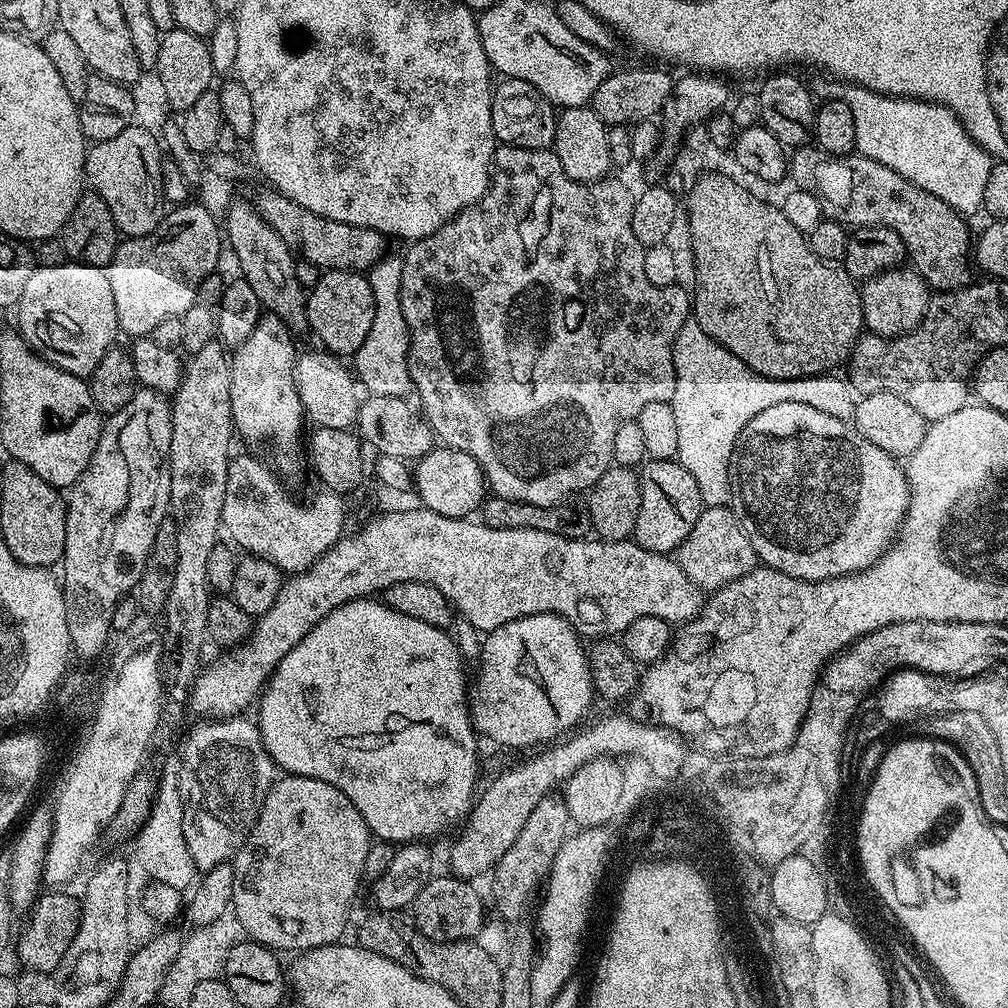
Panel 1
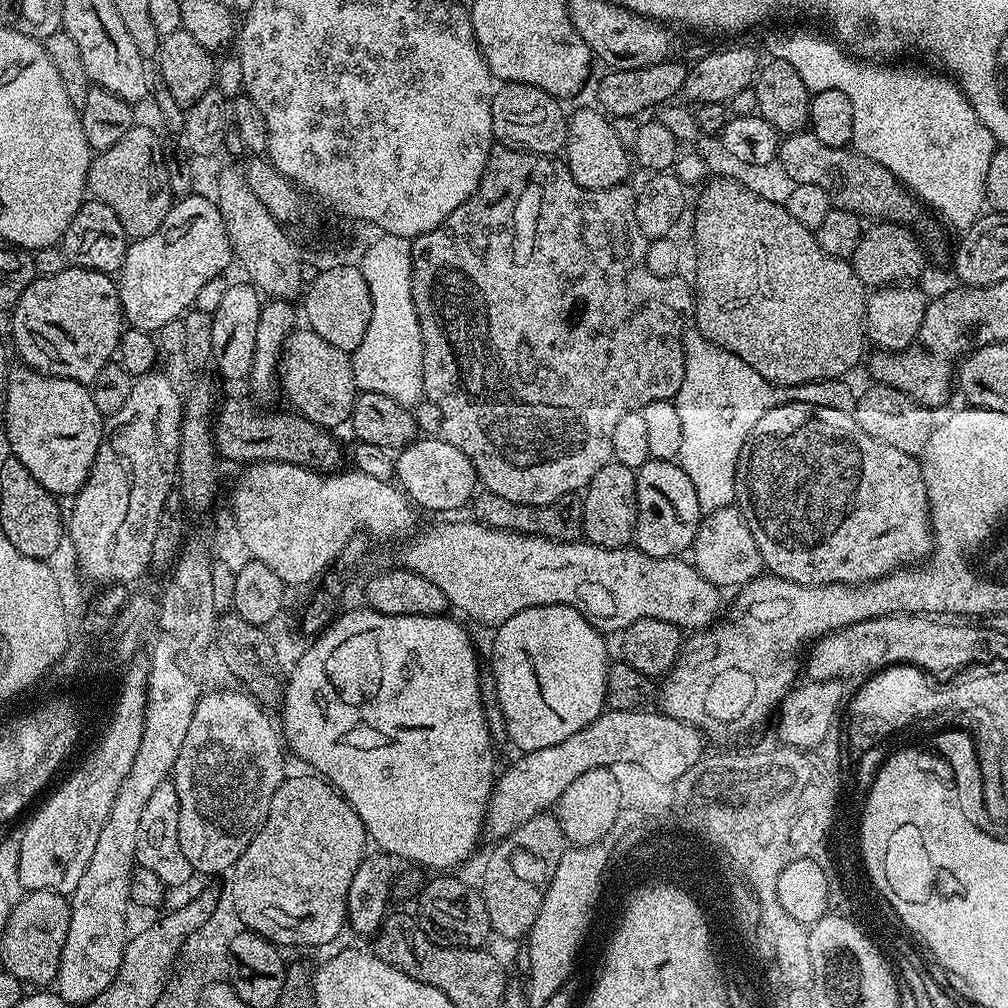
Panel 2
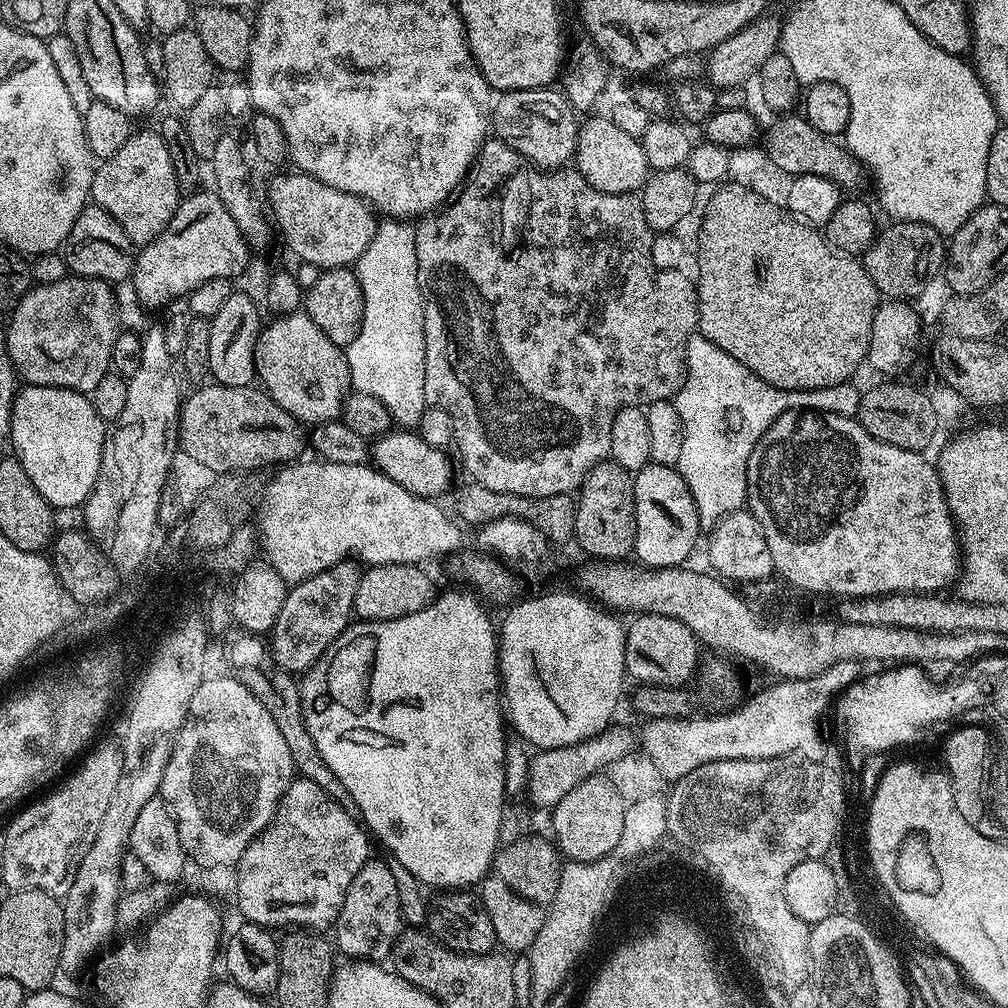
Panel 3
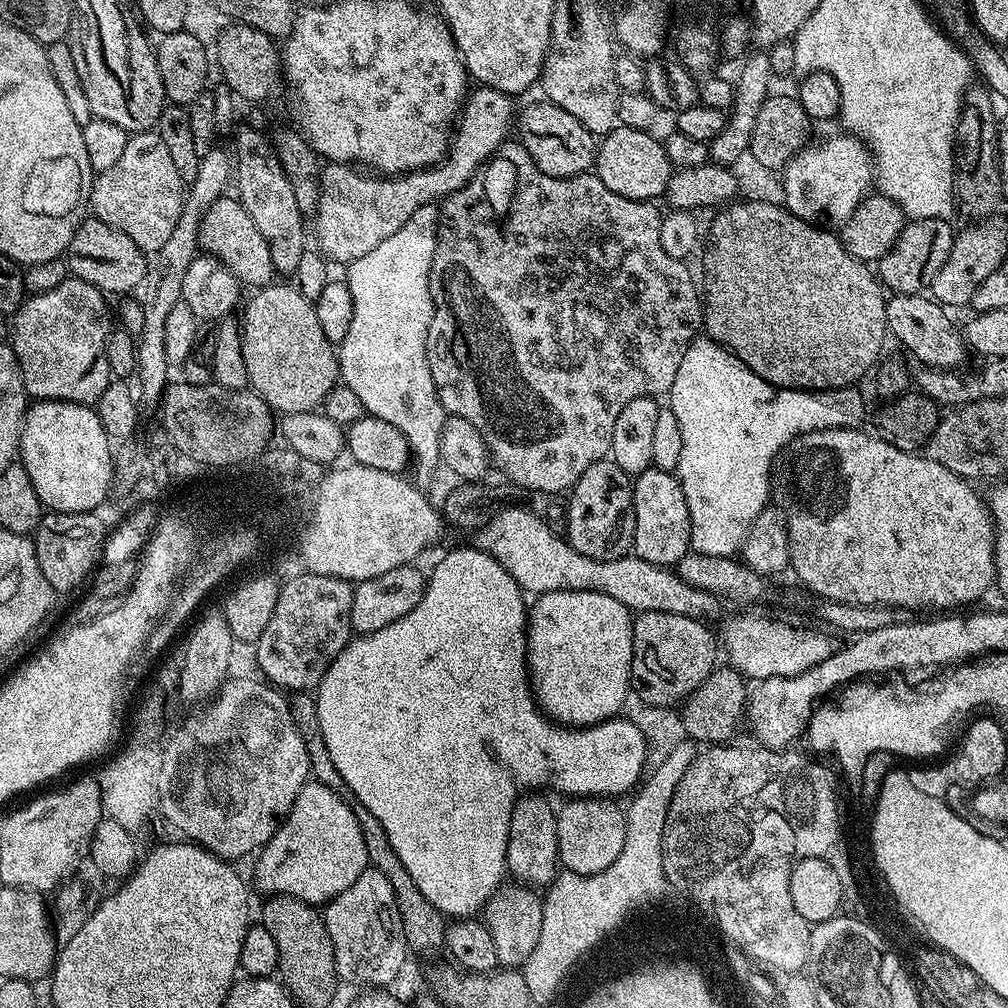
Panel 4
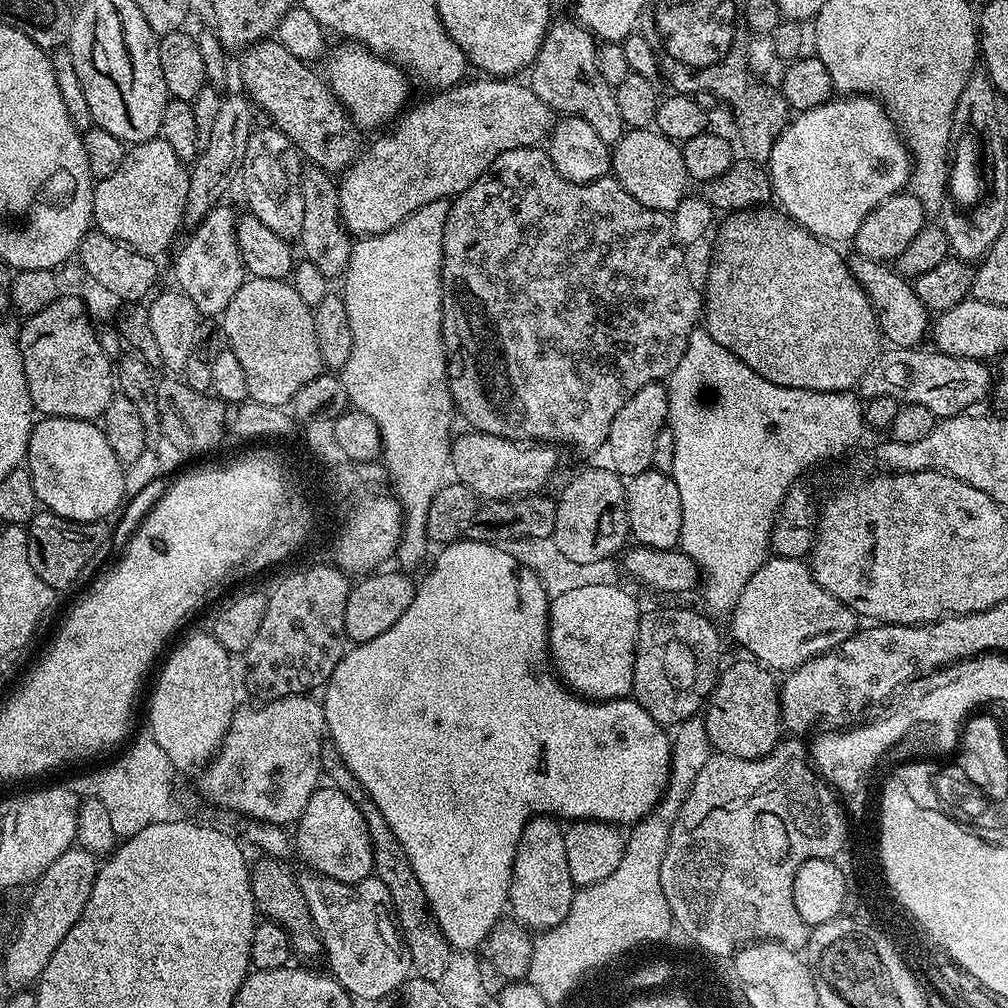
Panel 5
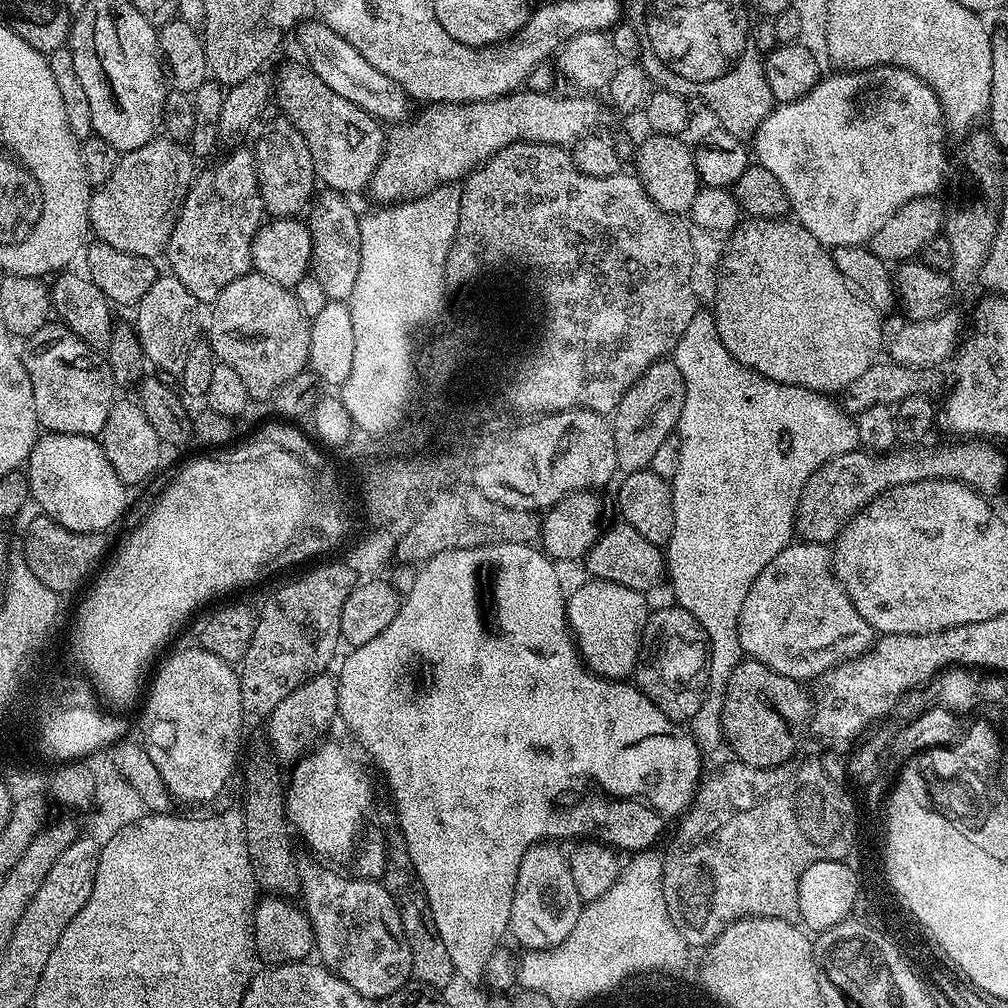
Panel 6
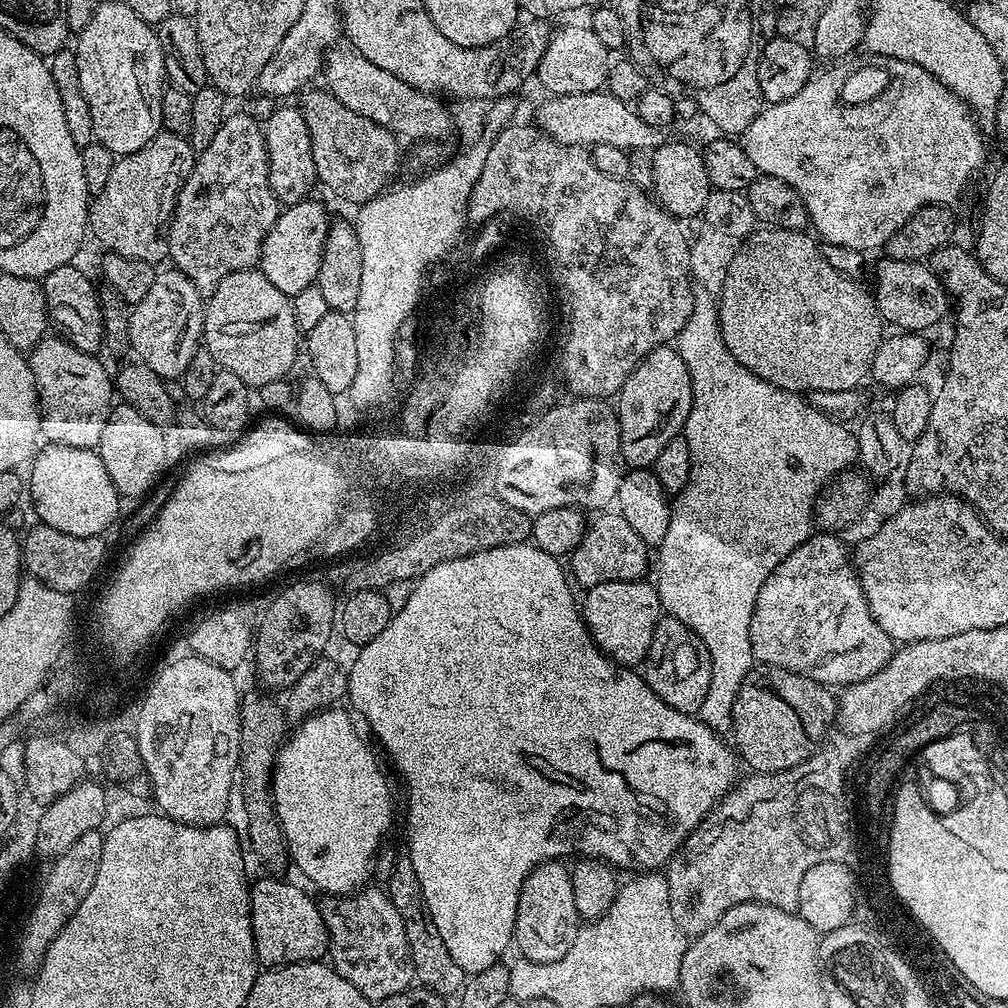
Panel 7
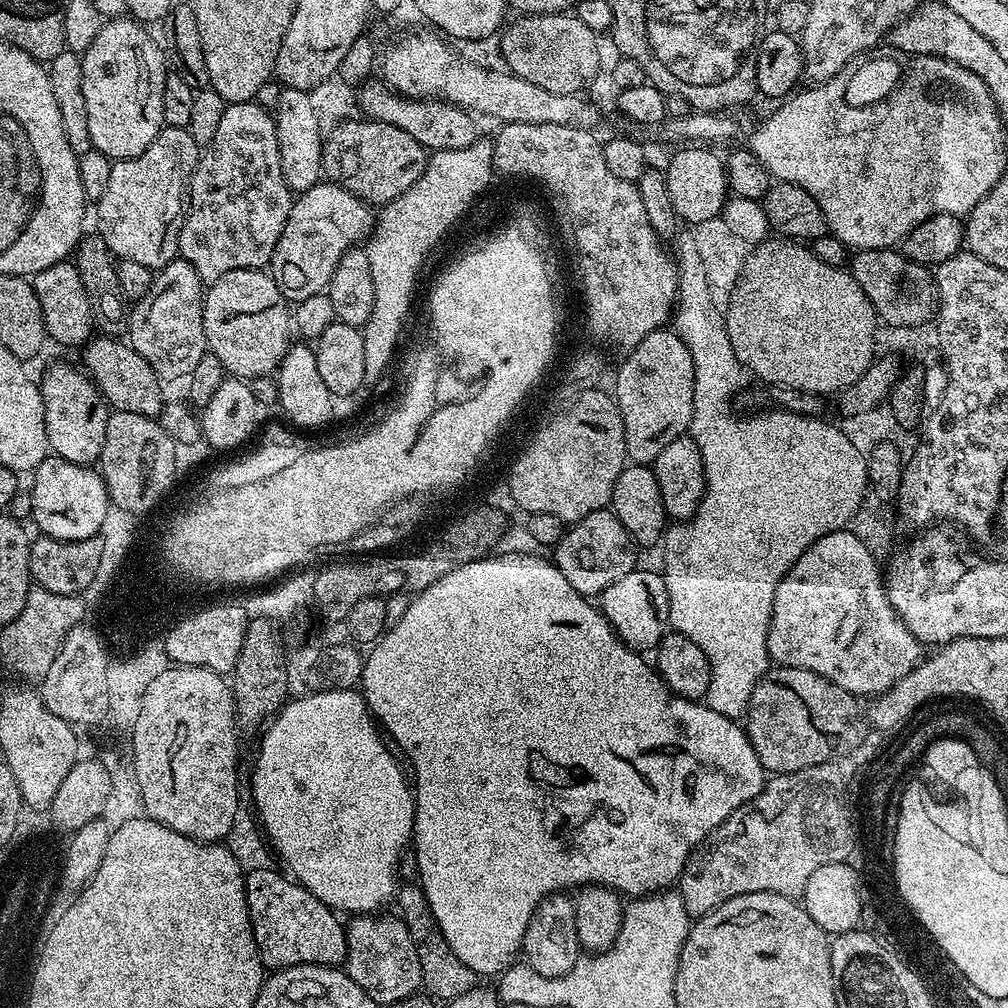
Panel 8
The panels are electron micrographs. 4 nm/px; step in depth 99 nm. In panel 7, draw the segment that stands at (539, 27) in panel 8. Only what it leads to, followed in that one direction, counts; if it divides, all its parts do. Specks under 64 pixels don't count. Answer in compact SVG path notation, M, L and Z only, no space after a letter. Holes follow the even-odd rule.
M572 24L569 28L560 28L551 33L546 54L542 54L542 62L538 69L538 81L548 94L565 96L579 92L598 92L607 85L609 45L604 44L599 34L591 28L580 24Z

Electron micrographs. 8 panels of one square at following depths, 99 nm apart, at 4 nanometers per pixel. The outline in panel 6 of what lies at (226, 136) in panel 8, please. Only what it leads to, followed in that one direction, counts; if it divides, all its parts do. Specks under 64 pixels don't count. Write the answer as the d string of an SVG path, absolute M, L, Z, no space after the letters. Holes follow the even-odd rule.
M251 151L236 152L233 156L228 157L222 161L221 164L216 164L213 168L208 168L204 173L197 175L193 179L192 186L189 188L186 198L182 202L180 212L176 216L176 225L170 234L170 242L166 249L166 257L168 256L168 264L171 275L178 278L178 282L182 282L182 286L186 286L186 290L190 290L190 294L201 305L211 305L218 298L218 294L222 294L222 290L226 290L226 286L230 286L230 282L234 282L234 278L242 278L252 268L252 239L256 233L257 228L265 223L266 209L262 198L260 197L260 187L258 186L258 178L256 177L256 158Z

